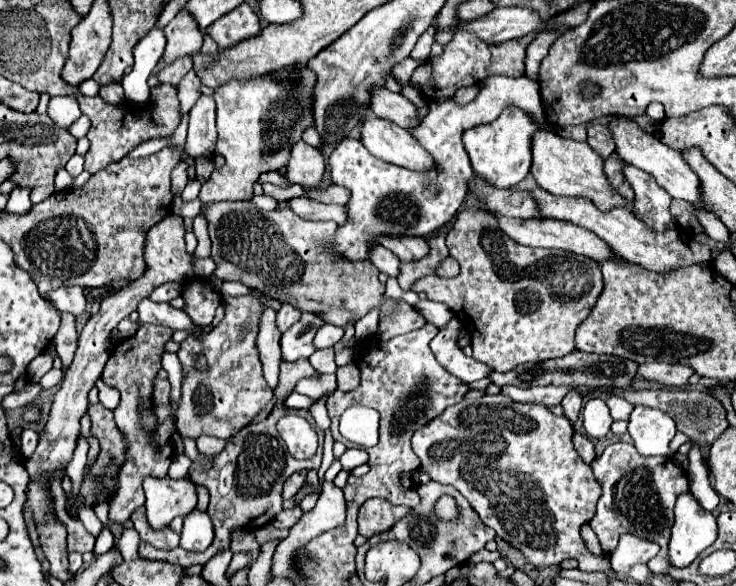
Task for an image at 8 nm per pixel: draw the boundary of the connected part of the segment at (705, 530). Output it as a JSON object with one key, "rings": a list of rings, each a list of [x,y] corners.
{"rings":[[[681,494],[675,506],[675,524],[671,528],[669,564],[673,568],[689,566],[717,538],[715,516],[699,506],[693,494]]]}

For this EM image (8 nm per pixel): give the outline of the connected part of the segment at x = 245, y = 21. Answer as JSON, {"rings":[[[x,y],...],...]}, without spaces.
{"rings":[[[241,4],[219,20],[215,20],[213,24],[209,24],[203,34],[211,36],[219,48],[231,48],[241,40],[259,34],[259,30],[259,18],[253,8],[249,4]]]}

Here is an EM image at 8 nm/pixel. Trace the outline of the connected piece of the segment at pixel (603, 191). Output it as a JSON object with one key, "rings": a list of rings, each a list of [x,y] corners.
{"rings":[[[541,130],[533,136],[533,166],[531,174],[539,186],[555,196],[581,196],[589,198],[603,212],[613,208],[627,208],[633,212],[633,204],[625,202],[619,192],[615,192],[603,172],[603,158],[587,144],[575,142],[571,138],[561,138],[553,132]]]}

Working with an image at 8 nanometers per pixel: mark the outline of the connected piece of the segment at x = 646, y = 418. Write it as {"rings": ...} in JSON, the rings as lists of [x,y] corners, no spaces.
{"rings":[[[635,406],[629,416],[629,436],[635,442],[635,448],[643,456],[669,456],[669,442],[675,436],[677,428],[675,422],[659,408],[649,406]]]}

